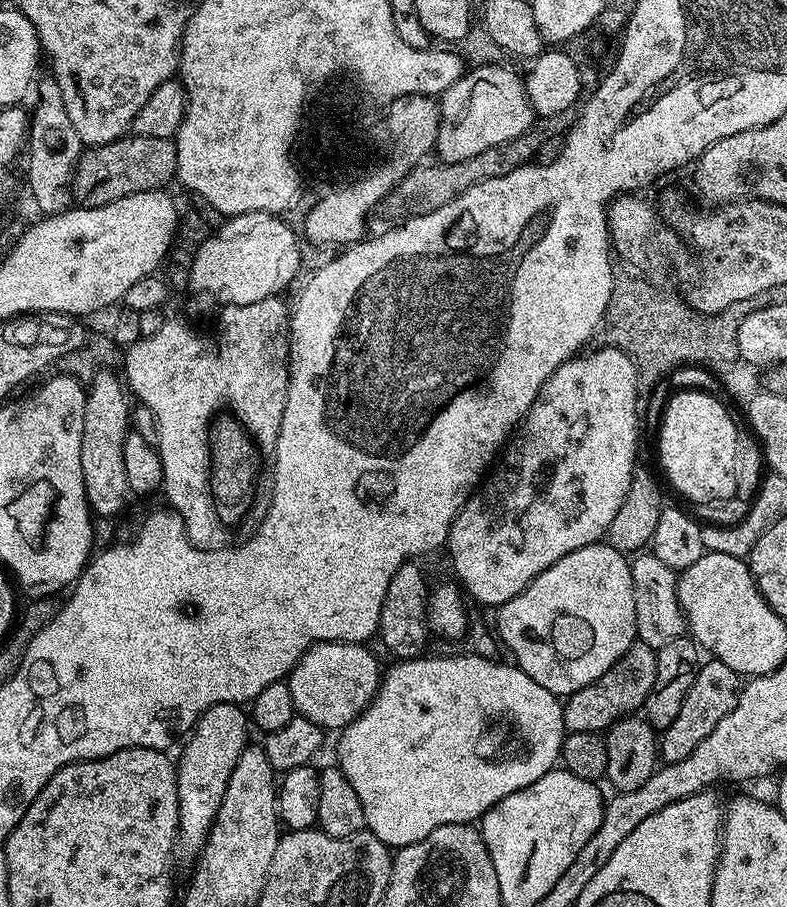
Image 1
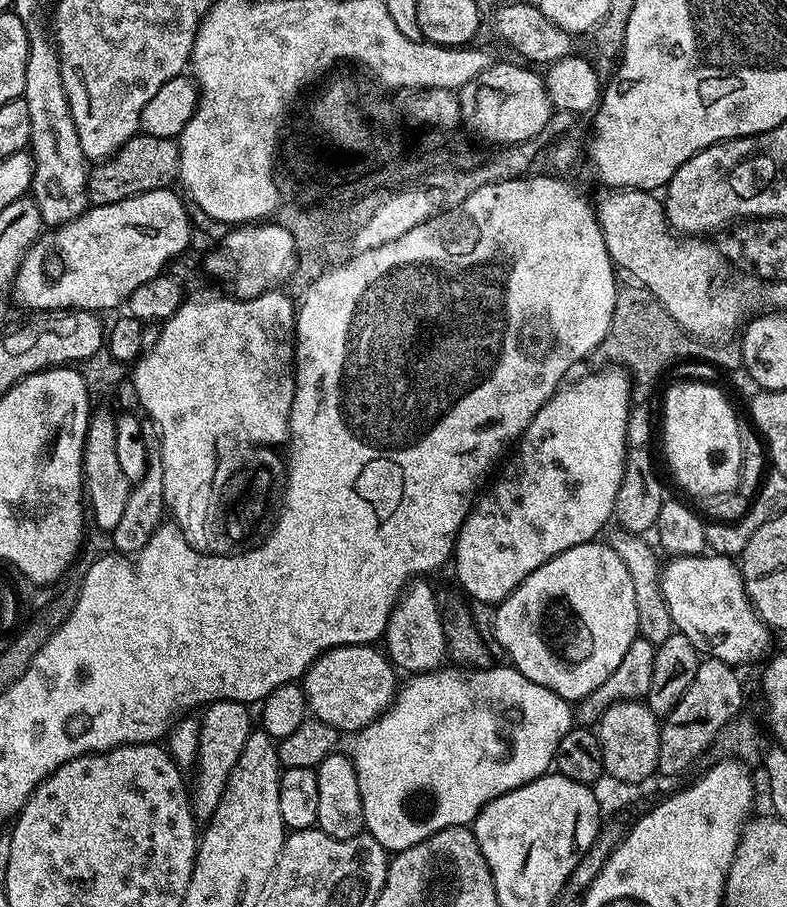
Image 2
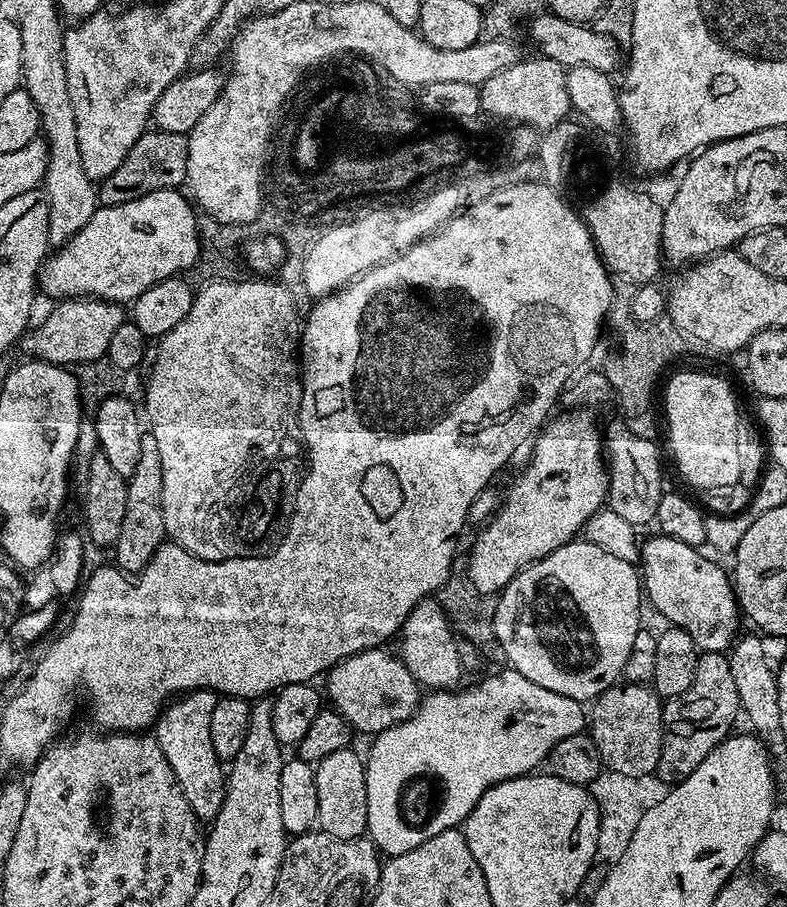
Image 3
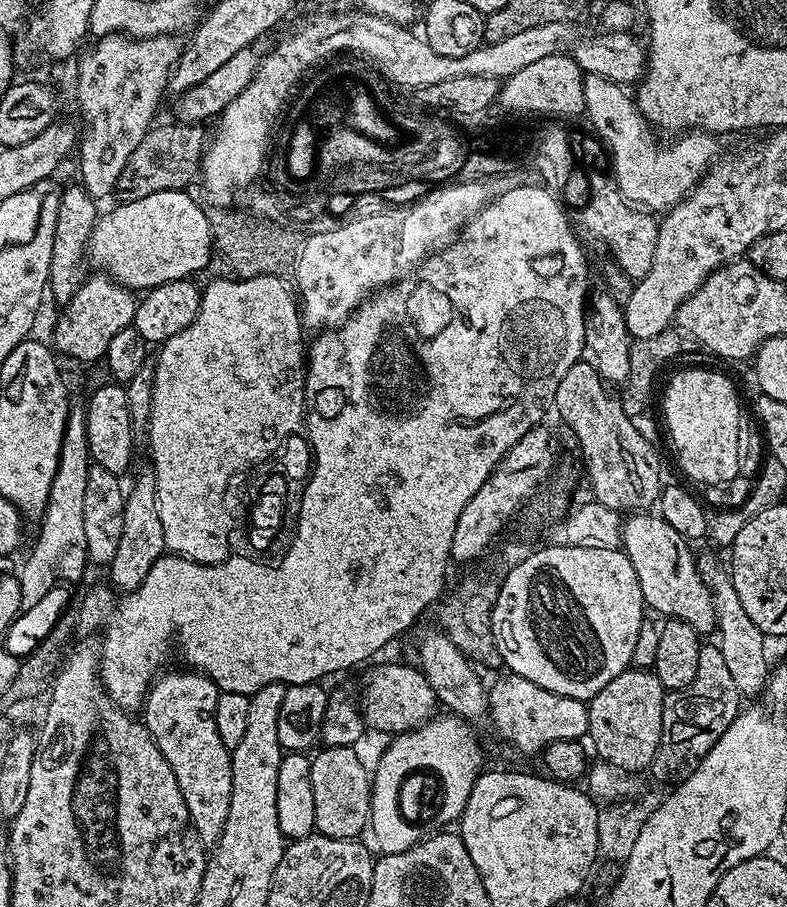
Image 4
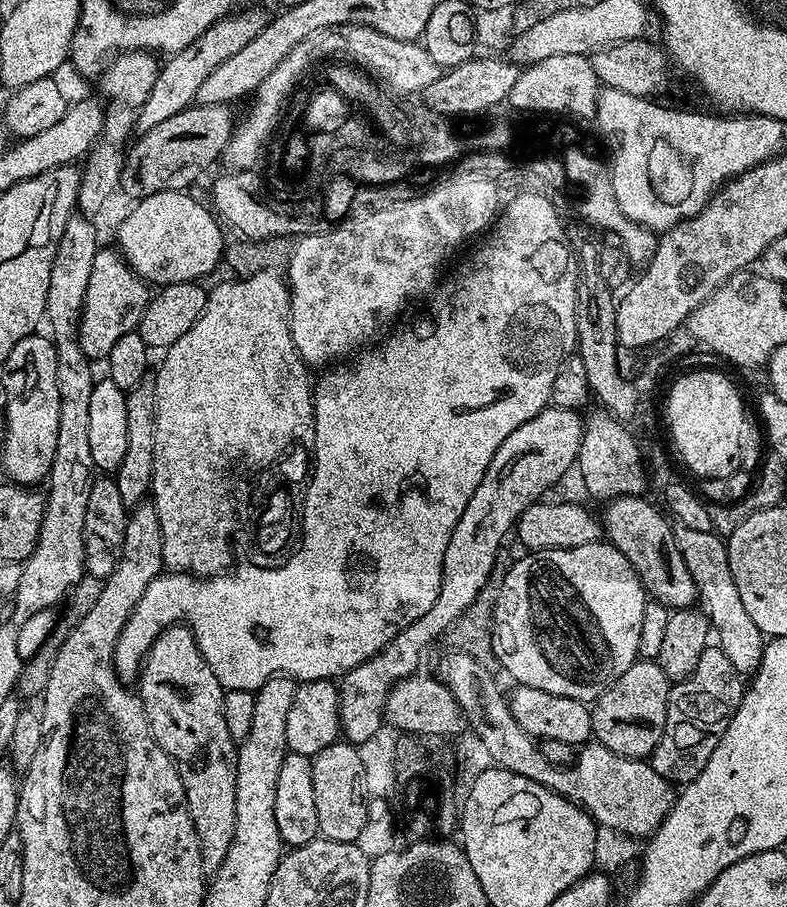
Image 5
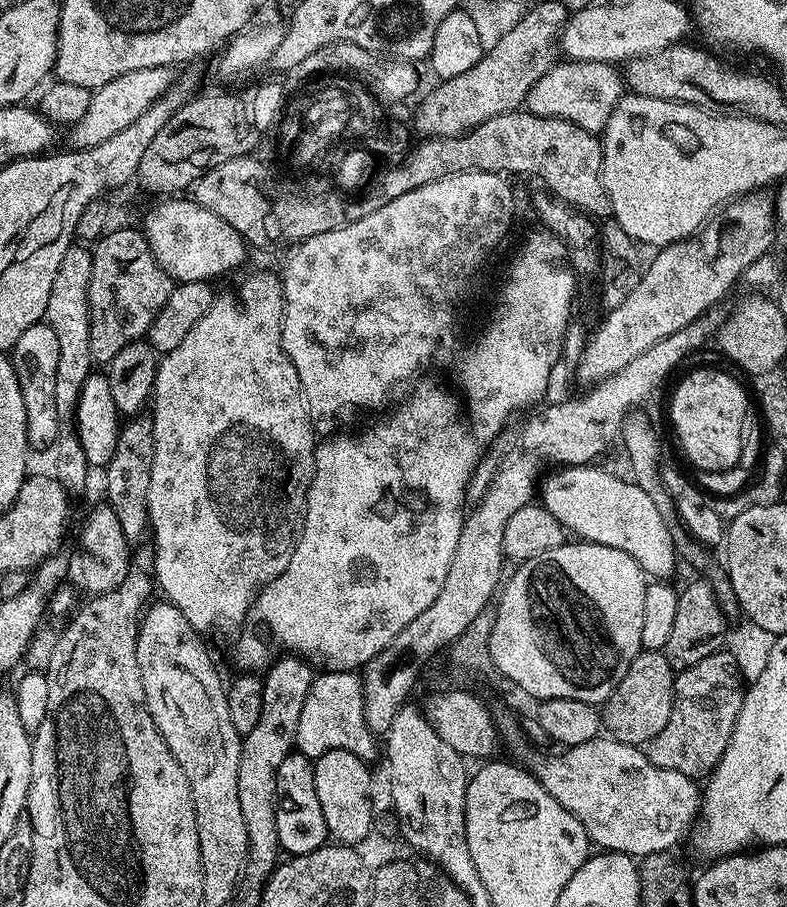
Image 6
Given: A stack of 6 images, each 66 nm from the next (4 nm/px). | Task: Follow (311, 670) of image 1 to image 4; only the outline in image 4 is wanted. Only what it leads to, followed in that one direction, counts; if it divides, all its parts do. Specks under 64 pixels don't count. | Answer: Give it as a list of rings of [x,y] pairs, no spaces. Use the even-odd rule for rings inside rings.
[[[376,664],[367,669],[364,681],[358,691],[360,712],[365,725],[376,732],[399,734],[421,728],[438,712],[438,701],[430,682],[426,682],[424,673],[419,667],[408,664]]]

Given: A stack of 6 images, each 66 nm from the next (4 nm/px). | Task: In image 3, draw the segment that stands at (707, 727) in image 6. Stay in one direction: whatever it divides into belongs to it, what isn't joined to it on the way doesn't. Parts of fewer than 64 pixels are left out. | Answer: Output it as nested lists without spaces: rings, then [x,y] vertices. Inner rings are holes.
[[[700,652],[694,666],[694,682],[690,690],[671,697],[664,704],[661,757],[655,775],[670,785],[680,784],[694,770],[702,758],[727,740],[733,731],[732,723],[741,715],[737,687],[730,674],[730,662],[722,652]]]

